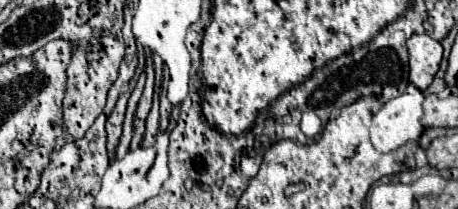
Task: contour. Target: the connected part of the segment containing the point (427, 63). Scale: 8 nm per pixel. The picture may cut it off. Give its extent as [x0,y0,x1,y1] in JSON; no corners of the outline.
[408,35,442,91]

